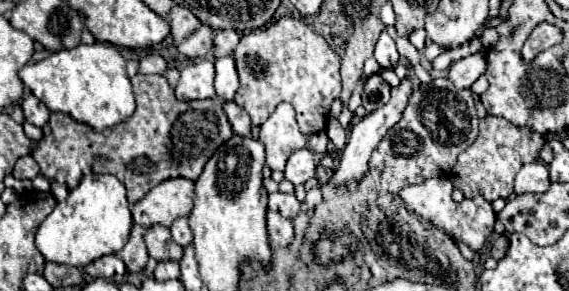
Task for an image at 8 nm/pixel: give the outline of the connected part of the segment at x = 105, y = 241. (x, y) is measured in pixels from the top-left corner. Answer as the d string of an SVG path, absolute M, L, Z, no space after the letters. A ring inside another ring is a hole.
M113 175L83 177L77 189L69 191L69 197L55 205L51 215L39 225L35 245L47 261L73 265L83 269L99 257L113 255L123 249L133 227L125 187Z

